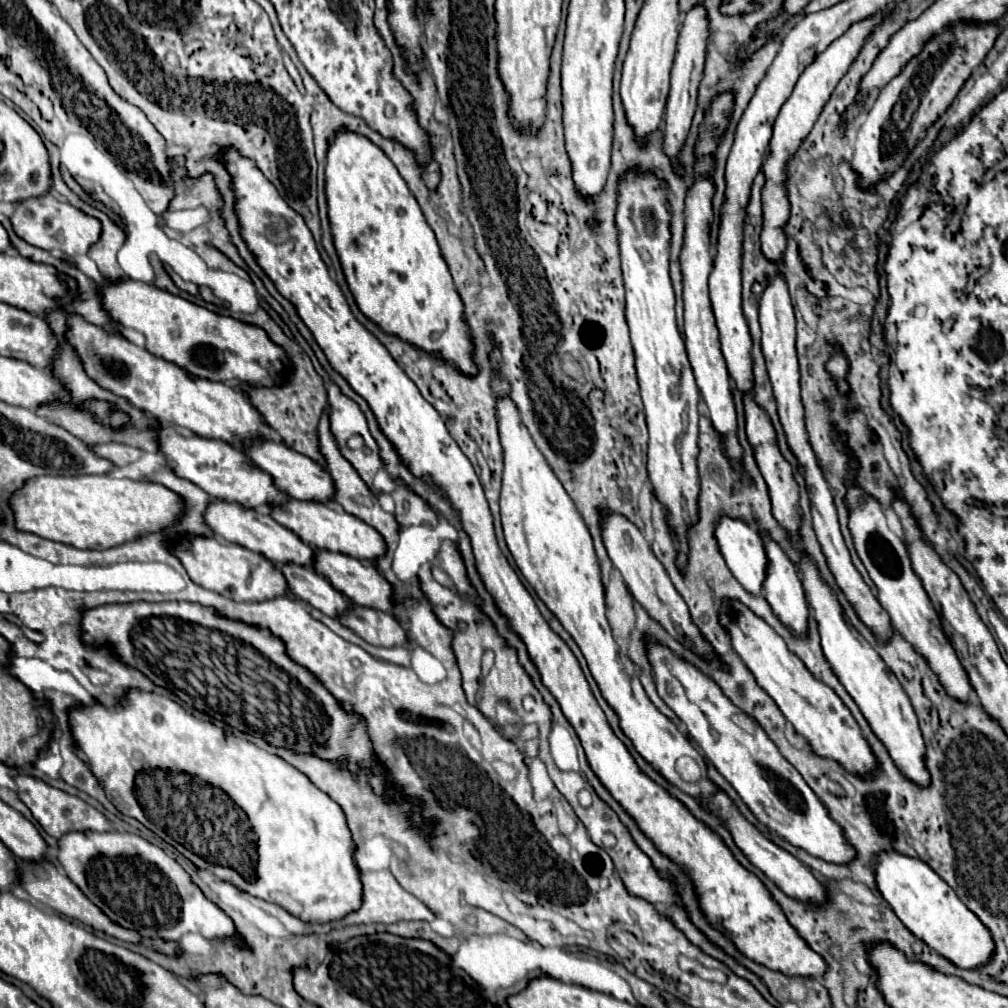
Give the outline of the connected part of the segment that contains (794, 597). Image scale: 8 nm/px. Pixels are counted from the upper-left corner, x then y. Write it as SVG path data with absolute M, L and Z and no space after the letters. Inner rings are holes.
M758 530L758 536L764 542L764 550L766 550L766 558L768 558L768 568L766 568L766 580L764 580L764 598L768 600L768 604L772 606L774 614L788 626L792 628L796 634L804 634L806 632L806 622L808 622L808 602L804 600L804 588L800 584L800 576L796 572L796 566L792 564L792 560L786 556L786 552L782 550L782 546L778 542L774 542L766 530Z

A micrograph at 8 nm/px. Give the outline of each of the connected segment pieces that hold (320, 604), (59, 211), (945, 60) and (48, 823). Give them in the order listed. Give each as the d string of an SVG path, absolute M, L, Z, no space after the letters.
M278 564L278 570L284 574L288 590L292 594L310 602L314 608L318 608L330 618L336 618L340 612L344 612L352 604L346 596L336 592L328 584L328 580L324 580L320 574L316 574L308 566Z
M51 191L51 194L46 192L42 196L34 196L34 198L20 202L18 208L14 210L14 214L10 216L16 236L20 236L22 240L26 240L28 244L32 244L36 248L42 248L42 250L56 248L56 250L66 252L72 258L78 254L86 254L90 244L94 244L100 236L100 222L92 216L82 214L80 210L76 210L74 206L66 203L68 203L67 199L56 191Z
M996 22L984 26L958 24L948 32L930 40L922 54L912 58L900 76L880 90L874 104L866 114L866 122L860 124L854 134L854 156L852 170L858 176L858 186L872 190L874 184L884 182L900 170L908 154L926 136L928 128L948 110L964 82L970 78L976 66L984 60L998 36Z
M16 776L14 782L18 786L18 790L16 790L18 798L30 808L30 812L38 820L38 824L54 838L60 838L60 836L64 836L64 832L72 832L72 830L78 830L78 832L84 832L84 830L96 830L96 832L112 830L102 812L98 812L96 808L92 808L90 804L86 804L84 800L80 800L80 798L68 794L68 792L52 788L50 784L46 784L40 778Z

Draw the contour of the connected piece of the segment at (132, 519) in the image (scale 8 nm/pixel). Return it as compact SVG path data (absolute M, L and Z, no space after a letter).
M36 476L14 490L10 500L16 528L74 548L106 550L146 532L170 526L182 512L182 500L152 482L110 476Z

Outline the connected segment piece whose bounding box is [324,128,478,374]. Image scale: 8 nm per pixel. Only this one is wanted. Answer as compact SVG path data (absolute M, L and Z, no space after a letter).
M340 128L328 142L324 174L334 248L346 274L348 286L364 316L368 316L384 332L394 334L426 352L436 352L438 356L452 362L460 372L476 374L478 368L472 362L468 326L462 320L462 300L454 288L434 232L426 224L416 198L404 184L402 176L396 172L392 160L388 160L388 156L384 156L384 152L366 136L360 136L348 128Z

